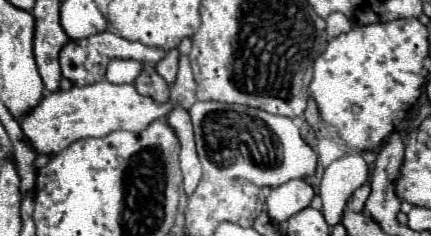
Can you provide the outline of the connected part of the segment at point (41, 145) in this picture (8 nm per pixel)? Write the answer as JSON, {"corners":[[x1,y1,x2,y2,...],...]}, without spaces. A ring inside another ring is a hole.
{"corners":[[180,56,178,76,176,82,170,86,170,100,166,104,156,104,148,96,140,96,132,84,110,84,110,82,96,82,88,86,72,86,70,90,56,90,50,92,40,100,36,108,32,108,26,116,18,118,18,124,24,132,24,140,30,140,36,154,54,156,68,148,78,138,102,138,114,130,130,130,140,132,146,124,164,118,172,106,190,108,196,102,196,84,192,78,192,68,188,56]]}

